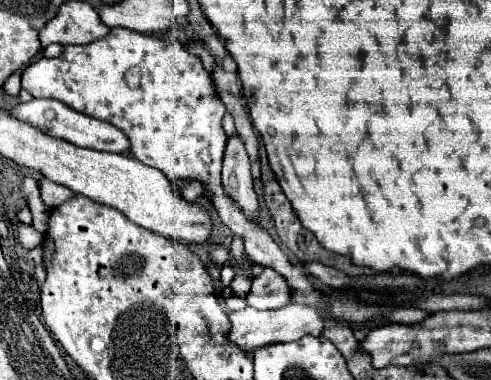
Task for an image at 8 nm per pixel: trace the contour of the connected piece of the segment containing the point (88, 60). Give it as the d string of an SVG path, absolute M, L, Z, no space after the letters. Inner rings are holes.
M115 27L111 33L103 39L97 39L95 43L87 45L67 45L65 53L57 59L47 59L39 57L33 61L25 71L23 71L23 89L27 89L33 97L47 97L47 99L57 99L63 101L67 107L95 117L103 119L115 127L119 127L129 139L131 139L131 153L135 159L141 163L155 167L163 171L171 181L175 179L201 179L207 185L207 191L211 191L211 201L215 203L221 221L237 235L245 237L245 253L253 259L253 263L259 263L263 267L273 267L277 273L281 273L291 289L293 289L293 299L297 303L315 303L319 297L319 291L307 281L307 277L301 273L299 267L291 265L285 253L279 249L279 245L269 237L269 233L251 223L239 207L233 205L233 201L223 193L221 187L221 161L223 161L223 151L225 151L225 131L223 131L223 115L225 115L225 105L221 99L215 97L211 79L207 71L203 69L199 57L191 55L181 43L173 41L163 41L157 39L155 35L145 35L137 33L125 27Z

